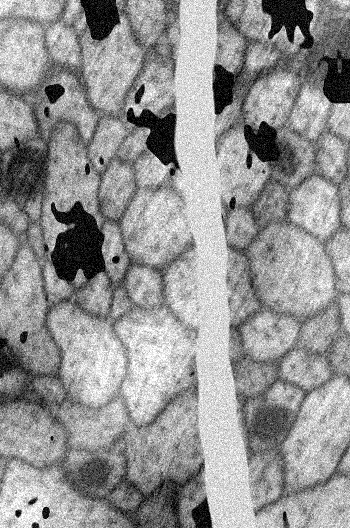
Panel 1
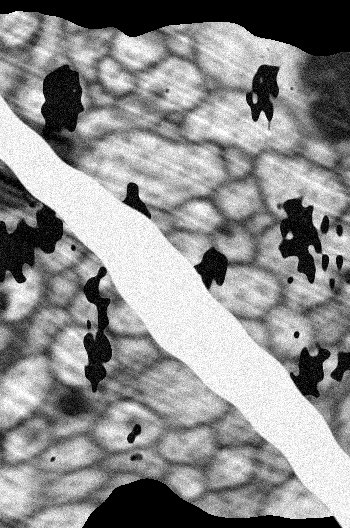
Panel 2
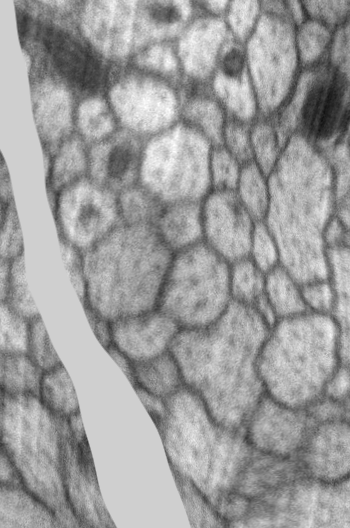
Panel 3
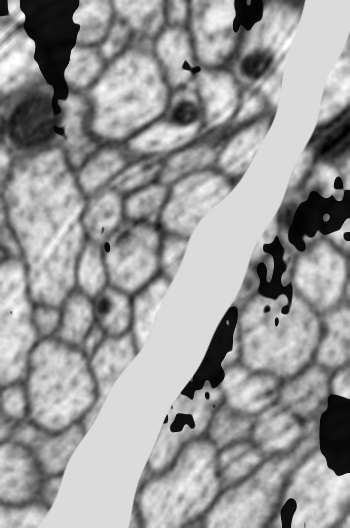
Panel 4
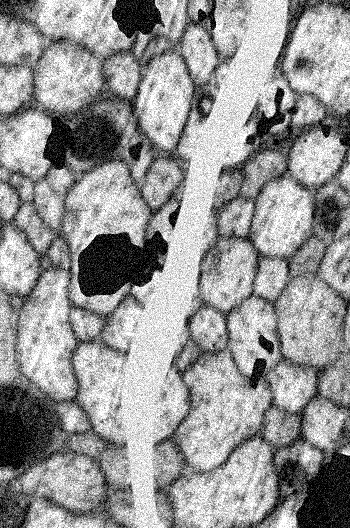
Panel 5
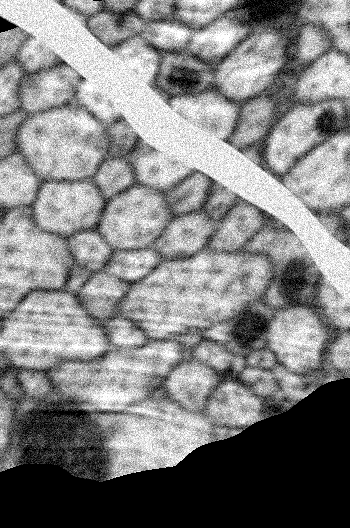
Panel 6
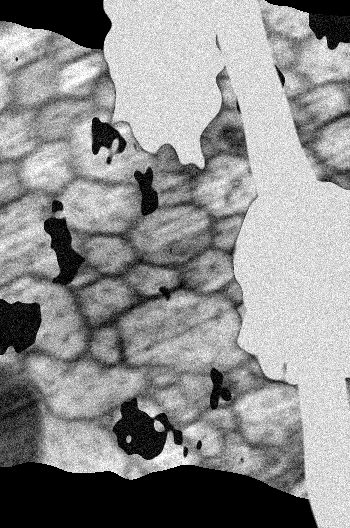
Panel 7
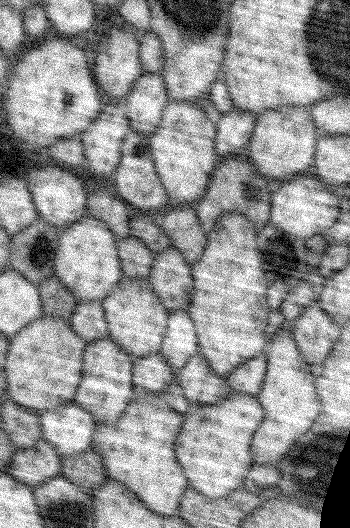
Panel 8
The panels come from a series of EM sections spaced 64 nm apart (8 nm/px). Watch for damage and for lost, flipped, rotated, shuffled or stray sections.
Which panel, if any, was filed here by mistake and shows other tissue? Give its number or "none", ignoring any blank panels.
none

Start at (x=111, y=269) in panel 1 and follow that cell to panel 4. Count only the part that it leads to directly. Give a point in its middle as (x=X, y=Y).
(x=91, y=274)

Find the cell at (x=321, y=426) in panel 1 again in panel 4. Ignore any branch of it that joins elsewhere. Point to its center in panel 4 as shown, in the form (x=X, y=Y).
(x=326, y=487)

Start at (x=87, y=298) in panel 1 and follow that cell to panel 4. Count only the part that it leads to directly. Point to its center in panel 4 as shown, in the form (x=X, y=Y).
(x=76, y=316)

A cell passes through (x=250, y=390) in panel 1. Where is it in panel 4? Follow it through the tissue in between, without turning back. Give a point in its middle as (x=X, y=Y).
(x=225, y=428)

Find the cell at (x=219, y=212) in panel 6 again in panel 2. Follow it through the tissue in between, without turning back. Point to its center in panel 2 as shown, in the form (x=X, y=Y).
(x=60, y=289)

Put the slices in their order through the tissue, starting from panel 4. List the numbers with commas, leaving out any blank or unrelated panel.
4, 2, 3, 5, 7, 6, 8, 1

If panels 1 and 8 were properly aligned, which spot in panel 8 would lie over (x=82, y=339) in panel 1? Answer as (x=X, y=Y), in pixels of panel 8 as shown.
(x=222, y=433)

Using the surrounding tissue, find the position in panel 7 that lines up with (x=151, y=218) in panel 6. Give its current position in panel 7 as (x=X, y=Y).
(x=188, y=241)

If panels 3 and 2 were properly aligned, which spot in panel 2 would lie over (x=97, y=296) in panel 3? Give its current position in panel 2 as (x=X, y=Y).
(x=210, y=413)

